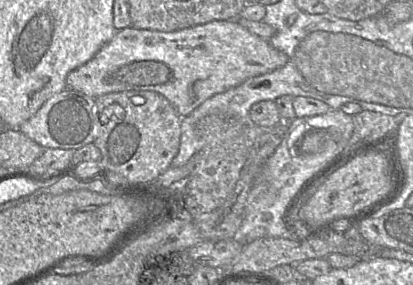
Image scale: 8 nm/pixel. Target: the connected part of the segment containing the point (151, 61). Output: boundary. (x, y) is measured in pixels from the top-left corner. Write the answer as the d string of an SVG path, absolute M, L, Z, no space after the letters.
M214 20L181 30L163 32L133 26L116 32L115 36L87 63L72 70L66 78L68 89L92 98L112 92L149 90L163 95L181 117L188 116L215 94L234 88L249 78L282 68L288 61L285 53L243 27L238 20Z

